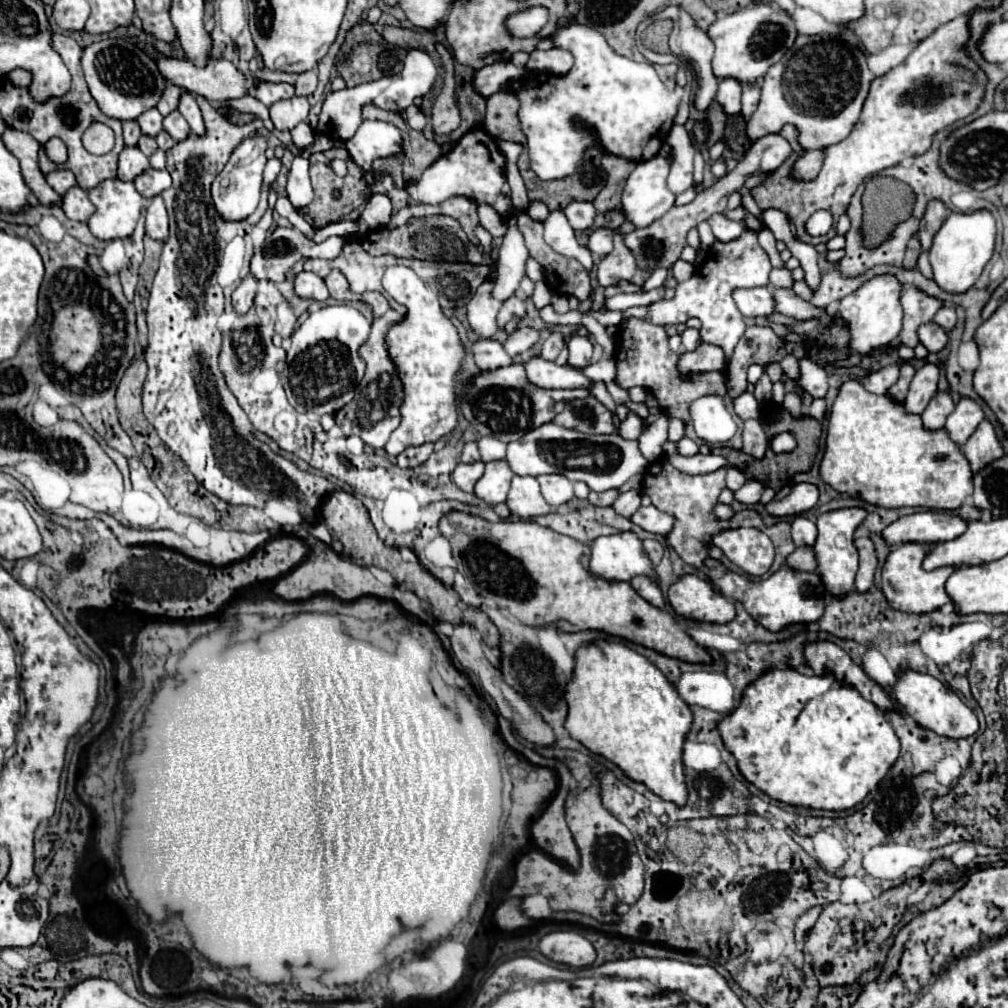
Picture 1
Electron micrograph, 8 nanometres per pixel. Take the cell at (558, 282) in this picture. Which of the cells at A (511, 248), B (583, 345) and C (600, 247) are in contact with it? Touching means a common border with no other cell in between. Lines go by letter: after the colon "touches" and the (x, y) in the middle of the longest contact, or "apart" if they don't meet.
A: touches (523, 236)
B: apart
C: apart

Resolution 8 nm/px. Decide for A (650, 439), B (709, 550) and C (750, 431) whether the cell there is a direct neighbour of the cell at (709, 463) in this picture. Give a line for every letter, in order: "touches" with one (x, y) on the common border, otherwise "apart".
A: touches (662, 447)
B: touches (689, 473)
C: apart

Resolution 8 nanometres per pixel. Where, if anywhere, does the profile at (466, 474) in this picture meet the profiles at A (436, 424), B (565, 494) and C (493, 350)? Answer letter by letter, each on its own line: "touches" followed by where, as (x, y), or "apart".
A: apart
B: apart
C: apart

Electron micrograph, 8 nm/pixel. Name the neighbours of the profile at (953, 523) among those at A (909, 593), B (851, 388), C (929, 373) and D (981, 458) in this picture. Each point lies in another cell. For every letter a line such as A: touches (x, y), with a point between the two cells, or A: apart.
A: touches (911, 542)
B: touches (934, 509)
C: apart
D: apart

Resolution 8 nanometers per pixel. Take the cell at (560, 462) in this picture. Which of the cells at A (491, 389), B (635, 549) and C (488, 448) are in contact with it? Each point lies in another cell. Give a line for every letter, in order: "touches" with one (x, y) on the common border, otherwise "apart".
A: touches (528, 431)
B: apart
C: touches (505, 450)

